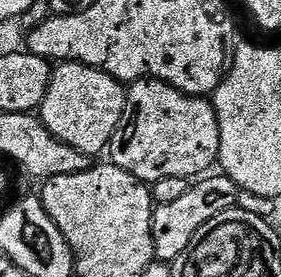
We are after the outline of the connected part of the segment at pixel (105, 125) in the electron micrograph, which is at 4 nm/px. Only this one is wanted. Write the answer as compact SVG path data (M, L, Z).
M62 63L53 70L48 95L40 110L40 120L56 139L76 147L76 151L97 155L107 152L126 109L126 89L123 82L109 77L91 65Z

